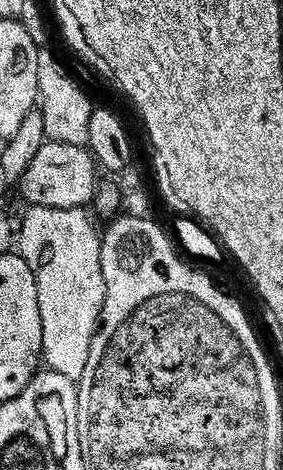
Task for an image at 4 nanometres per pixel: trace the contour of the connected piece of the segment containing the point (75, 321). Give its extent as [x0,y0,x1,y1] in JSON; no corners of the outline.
[18,207,107,384]

